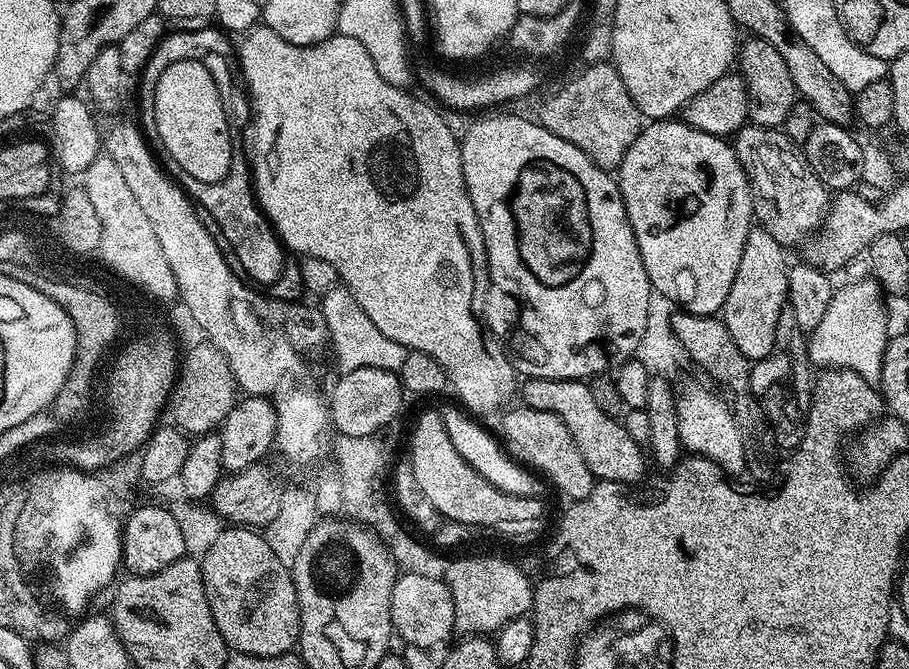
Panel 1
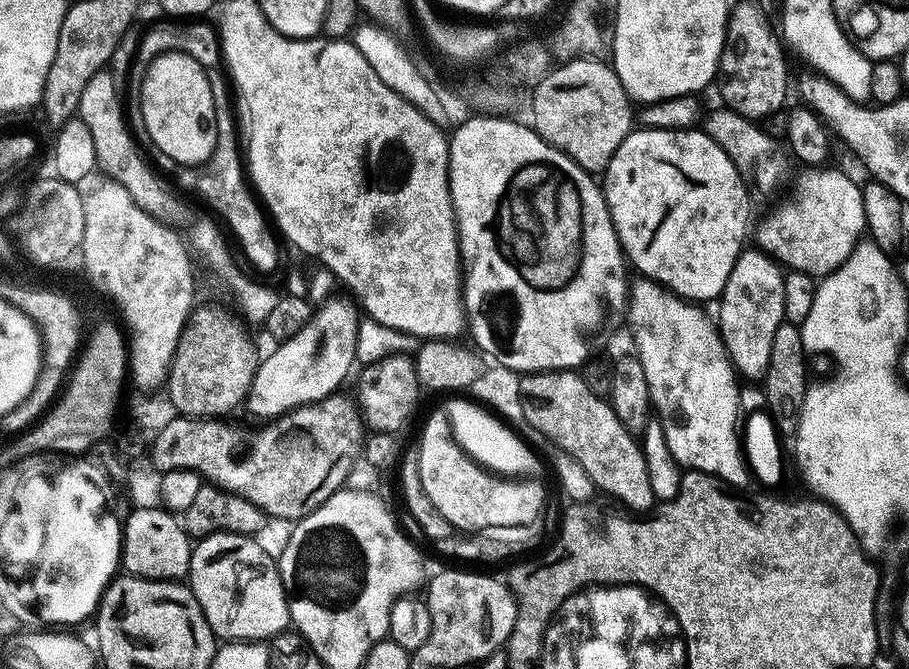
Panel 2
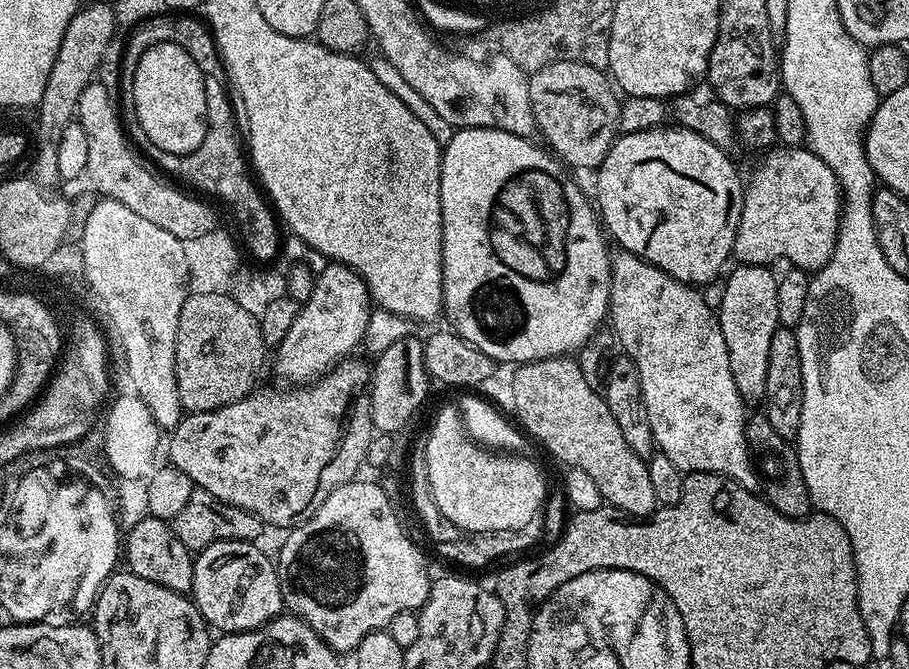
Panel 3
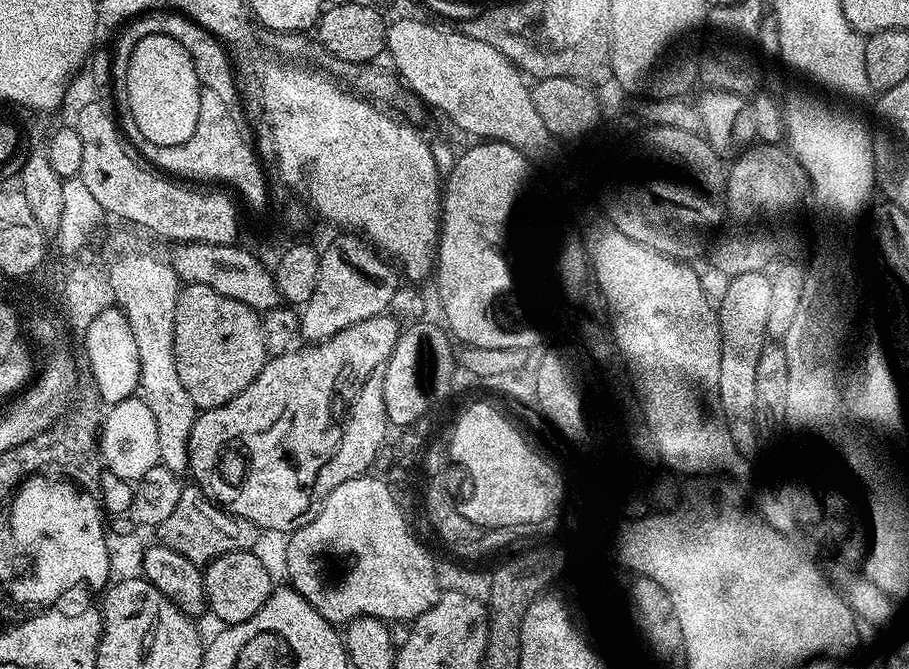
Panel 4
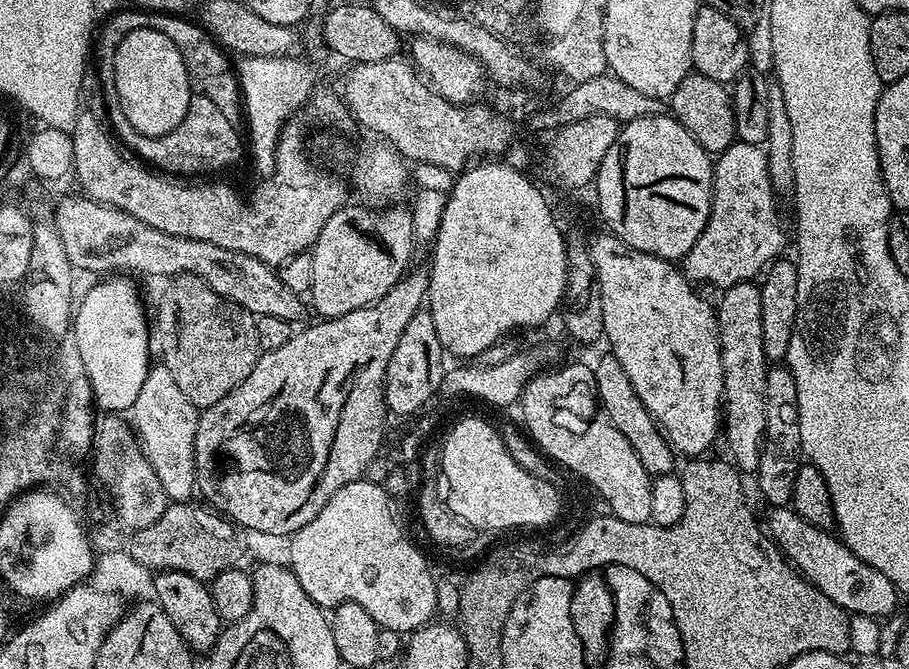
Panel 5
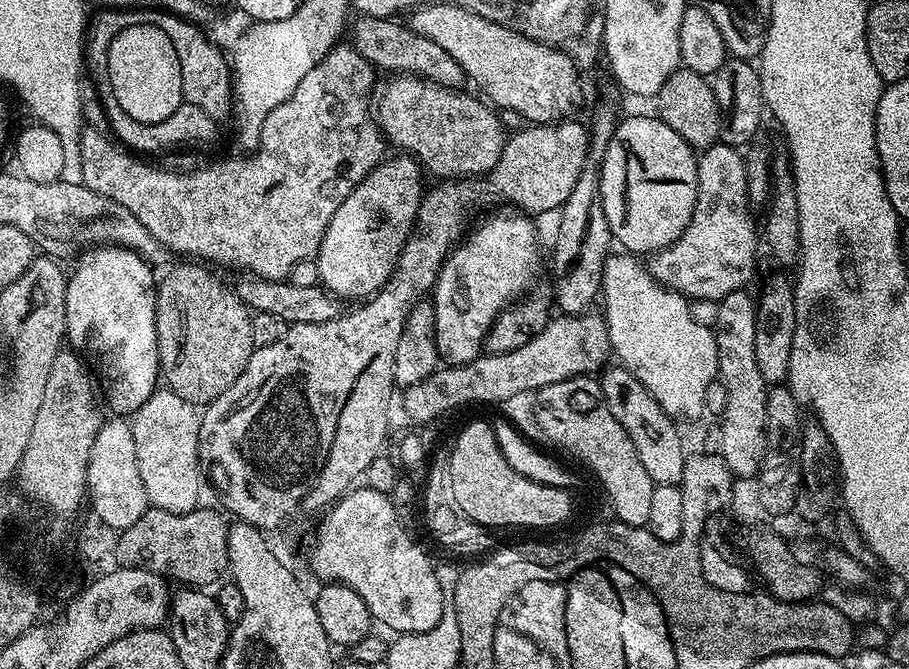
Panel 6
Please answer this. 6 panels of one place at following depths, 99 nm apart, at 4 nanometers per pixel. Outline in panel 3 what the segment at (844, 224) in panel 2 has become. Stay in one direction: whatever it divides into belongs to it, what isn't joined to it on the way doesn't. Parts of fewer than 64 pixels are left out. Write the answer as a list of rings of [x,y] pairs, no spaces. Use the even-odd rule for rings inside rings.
[[[776,146],[767,153],[768,156],[756,169],[752,172],[752,177],[747,177],[746,187],[744,189],[744,205],[742,206],[742,218],[738,222],[738,234],[734,238],[734,246],[732,247],[733,257],[740,264],[763,264],[771,265],[771,260],[789,260],[787,263],[794,268],[801,268],[803,272],[815,274],[820,269],[825,268],[830,262],[830,258],[834,254],[834,246],[836,245],[836,235],[840,233],[840,218],[842,215],[842,193],[840,183],[834,174],[834,170],[830,170],[830,166],[826,166],[826,162],[822,162],[822,158],[818,158],[807,147],[789,148],[787,146]]]

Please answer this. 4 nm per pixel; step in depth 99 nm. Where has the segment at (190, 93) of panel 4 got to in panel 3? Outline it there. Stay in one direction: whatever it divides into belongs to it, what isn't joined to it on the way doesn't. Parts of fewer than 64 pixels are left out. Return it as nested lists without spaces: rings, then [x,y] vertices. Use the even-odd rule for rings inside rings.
[[[162,42],[142,54],[134,73],[135,120],[159,149],[186,155],[202,145],[208,130],[204,79],[202,70],[180,45]]]

